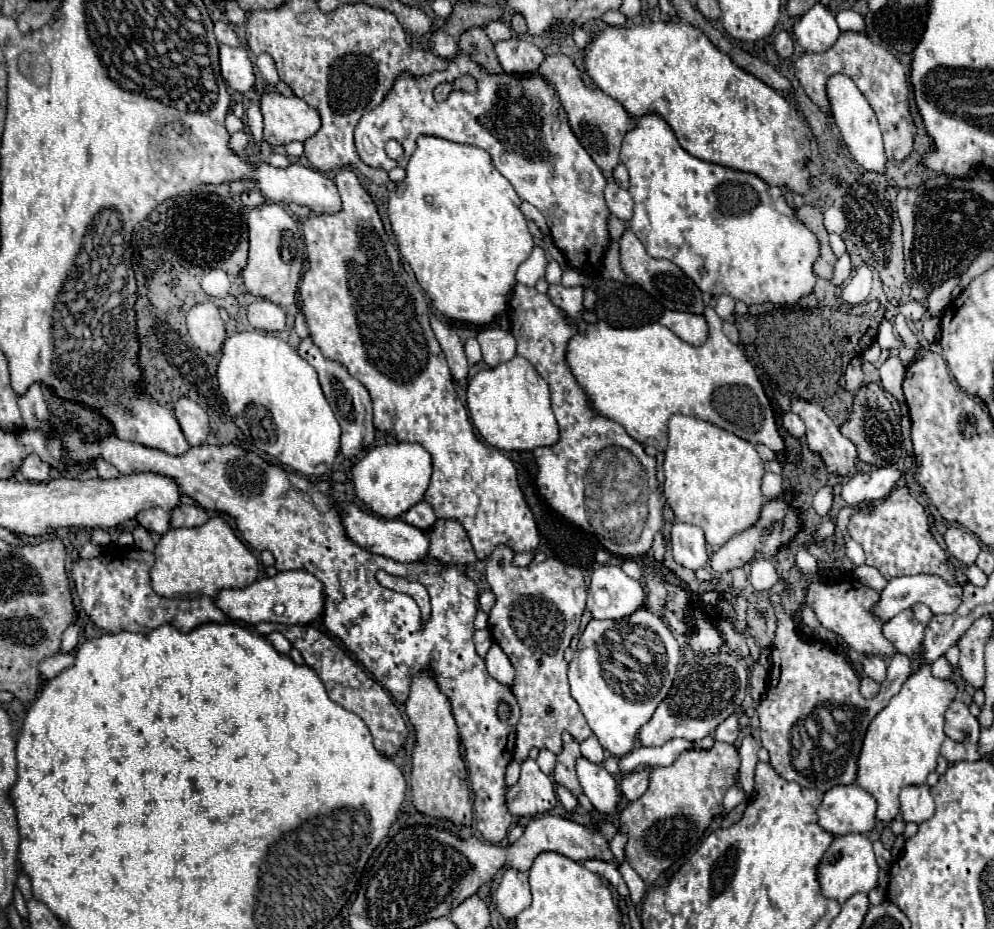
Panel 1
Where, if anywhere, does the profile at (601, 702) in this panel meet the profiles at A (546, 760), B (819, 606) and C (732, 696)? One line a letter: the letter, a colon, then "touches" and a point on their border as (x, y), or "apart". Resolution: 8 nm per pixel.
A: apart
B: apart
C: touches (659, 704)

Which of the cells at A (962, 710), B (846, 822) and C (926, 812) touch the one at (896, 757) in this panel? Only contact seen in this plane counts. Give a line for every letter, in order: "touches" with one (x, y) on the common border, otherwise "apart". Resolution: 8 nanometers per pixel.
A: touches (943, 718)
B: touches (873, 799)
C: touches (902, 789)

